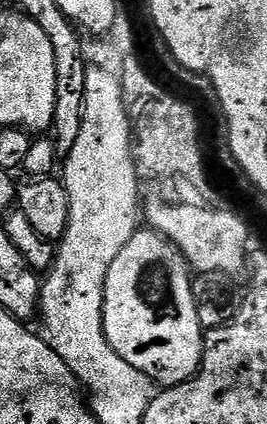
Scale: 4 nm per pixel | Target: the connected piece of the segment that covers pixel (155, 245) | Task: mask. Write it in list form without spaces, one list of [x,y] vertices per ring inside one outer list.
[[[151,228],[137,229],[136,235],[118,252],[118,260],[106,272],[104,285],[104,335],[114,352],[160,388],[177,386],[193,378],[204,355],[205,331],[198,320],[194,300],[194,271],[175,242]]]

